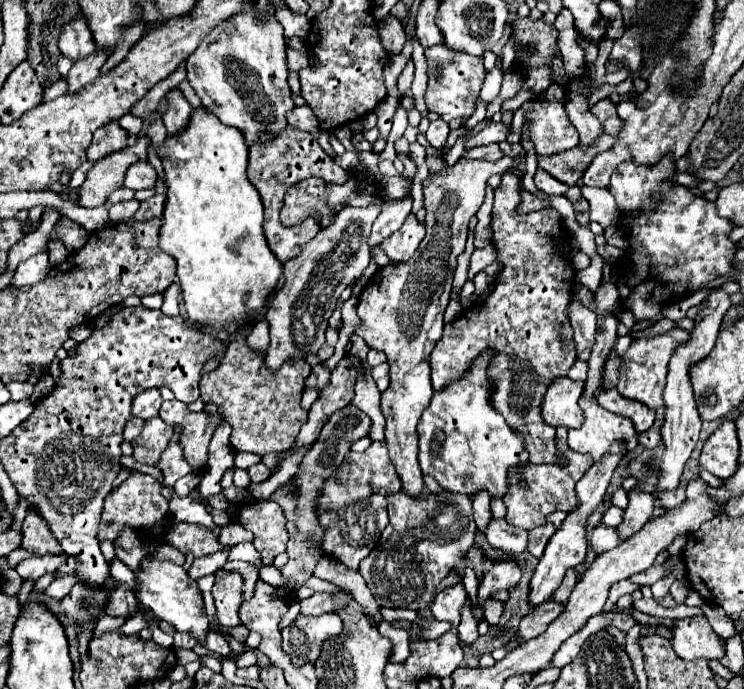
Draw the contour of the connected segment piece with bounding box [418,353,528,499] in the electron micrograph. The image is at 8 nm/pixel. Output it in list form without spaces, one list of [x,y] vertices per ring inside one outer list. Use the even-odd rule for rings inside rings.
[[[484,353],[476,365],[472,365],[472,373],[464,377],[464,381],[458,381],[456,385],[450,385],[450,389],[444,389],[444,393],[434,393],[430,407],[424,411],[424,417],[420,419],[420,467],[424,475],[434,477],[446,491],[452,493],[464,493],[468,497],[474,497],[480,491],[488,491],[492,499],[502,499],[508,493],[508,471],[528,465],[528,453],[524,453],[524,445],[520,437],[508,429],[504,417],[488,405],[488,377],[484,373],[488,365],[490,353]]]

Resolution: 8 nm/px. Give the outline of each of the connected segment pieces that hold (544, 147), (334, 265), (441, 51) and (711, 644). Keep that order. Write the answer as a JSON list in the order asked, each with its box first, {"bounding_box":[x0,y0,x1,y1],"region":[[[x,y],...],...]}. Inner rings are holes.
[{"bounding_box":[526,101,578,157],"region":[[[536,101],[534,107],[528,111],[526,119],[532,121],[530,137],[536,145],[538,155],[548,157],[578,145],[576,127],[570,123],[560,101]]]},{"bounding_box":[266,205,380,373],"region":[[[368,205],[368,207],[344,207],[338,215],[336,221],[328,227],[322,229],[304,249],[298,257],[292,261],[284,263],[284,285],[274,293],[274,297],[268,303],[266,309],[266,319],[270,323],[270,347],[266,351],[266,367],[276,373],[286,361],[296,361],[304,359],[306,355],[316,355],[320,347],[324,345],[324,335],[328,329],[328,319],[334,311],[334,303],[338,301],[340,293],[354,281],[358,279],[364,269],[370,265],[370,229],[374,219],[380,213],[380,205]]]},{"bounding_box":[424,45,486,121],"region":[[[434,45],[426,49],[428,59],[428,87],[424,93],[428,111],[438,113],[444,121],[470,119],[476,111],[476,101],[486,77],[484,63],[480,57],[464,57],[464,53],[452,53],[444,45]]]},{"bounding_box":[670,615,726,661],"region":[[[704,615],[692,617],[692,619],[678,619],[672,627],[672,639],[670,639],[674,651],[678,657],[686,661],[694,659],[722,659],[726,655],[724,641],[714,633],[708,619]]]}]

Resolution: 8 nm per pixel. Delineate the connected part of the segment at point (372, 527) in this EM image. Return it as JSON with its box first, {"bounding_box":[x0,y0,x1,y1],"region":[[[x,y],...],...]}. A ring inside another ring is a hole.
{"bounding_box":[318,441,402,569],"region":[[[372,441],[364,453],[350,451],[338,473],[324,485],[324,493],[318,501],[318,517],[324,527],[324,551],[342,561],[348,569],[358,569],[358,563],[374,549],[380,533],[388,525],[386,497],[400,489],[402,483],[394,465],[388,461],[384,441]]]}

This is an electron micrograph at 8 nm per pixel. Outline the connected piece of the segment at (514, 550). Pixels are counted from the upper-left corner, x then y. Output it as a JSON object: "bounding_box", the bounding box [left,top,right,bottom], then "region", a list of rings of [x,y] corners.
{"bounding_box":[486,519,528,557],"region":[[[492,519],[486,529],[488,543],[510,557],[518,557],[526,551],[526,535],[528,533],[524,529],[508,525],[506,519]]]}

